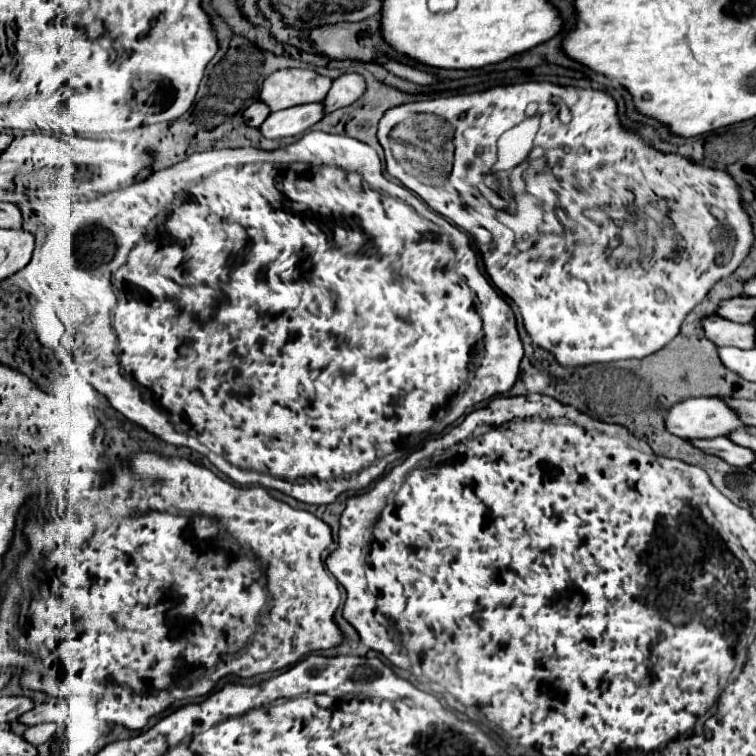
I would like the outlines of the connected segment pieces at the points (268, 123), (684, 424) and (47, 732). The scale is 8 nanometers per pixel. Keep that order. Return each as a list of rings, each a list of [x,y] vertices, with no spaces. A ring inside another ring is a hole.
[[[299,104],[297,108],[285,108],[281,112],[269,114],[269,118],[259,126],[265,138],[287,138],[299,136],[317,124],[325,116],[323,104]]]
[[[717,396],[707,398],[689,398],[681,404],[675,404],[667,418],[667,430],[681,438],[717,438],[729,436],[737,428],[743,428],[741,416],[737,410]]]
[[[45,722],[45,724],[37,724],[37,726],[31,726],[31,728],[27,728],[25,730],[25,734],[23,734],[23,738],[27,740],[27,742],[31,742],[33,746],[39,746],[39,744],[43,744],[43,742],[47,742],[55,732],[57,732],[57,724],[55,722]]]

